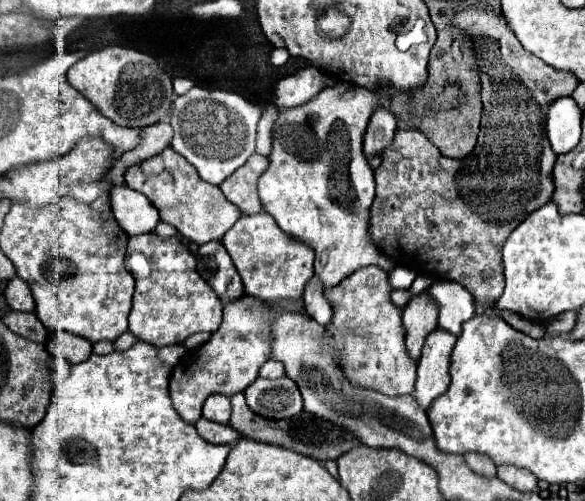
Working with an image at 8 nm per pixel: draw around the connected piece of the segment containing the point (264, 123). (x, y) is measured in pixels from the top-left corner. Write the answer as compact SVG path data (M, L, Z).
M271 106L267 110L263 110L263 116L259 120L259 126L257 126L257 148L255 152L261 154L261 156L269 156L271 152L271 128L273 128L273 122L277 118L277 108Z

